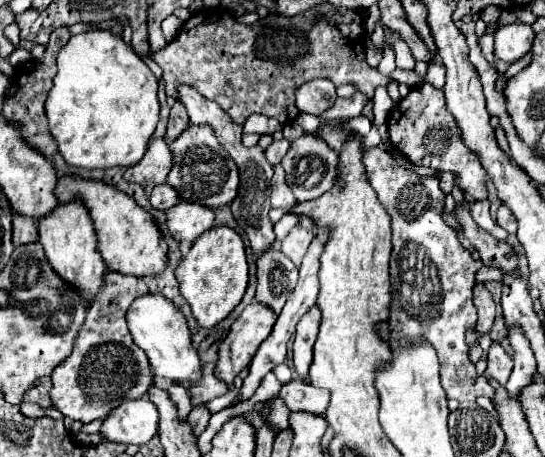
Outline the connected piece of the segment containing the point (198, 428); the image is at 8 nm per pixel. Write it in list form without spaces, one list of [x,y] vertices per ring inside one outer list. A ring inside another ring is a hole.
[[[205,405],[193,407],[193,409],[191,409],[191,413],[189,413],[189,417],[187,417],[187,421],[193,425],[195,435],[201,435],[201,433],[205,431],[205,427],[207,427],[209,419],[211,419],[211,411],[209,411]]]

